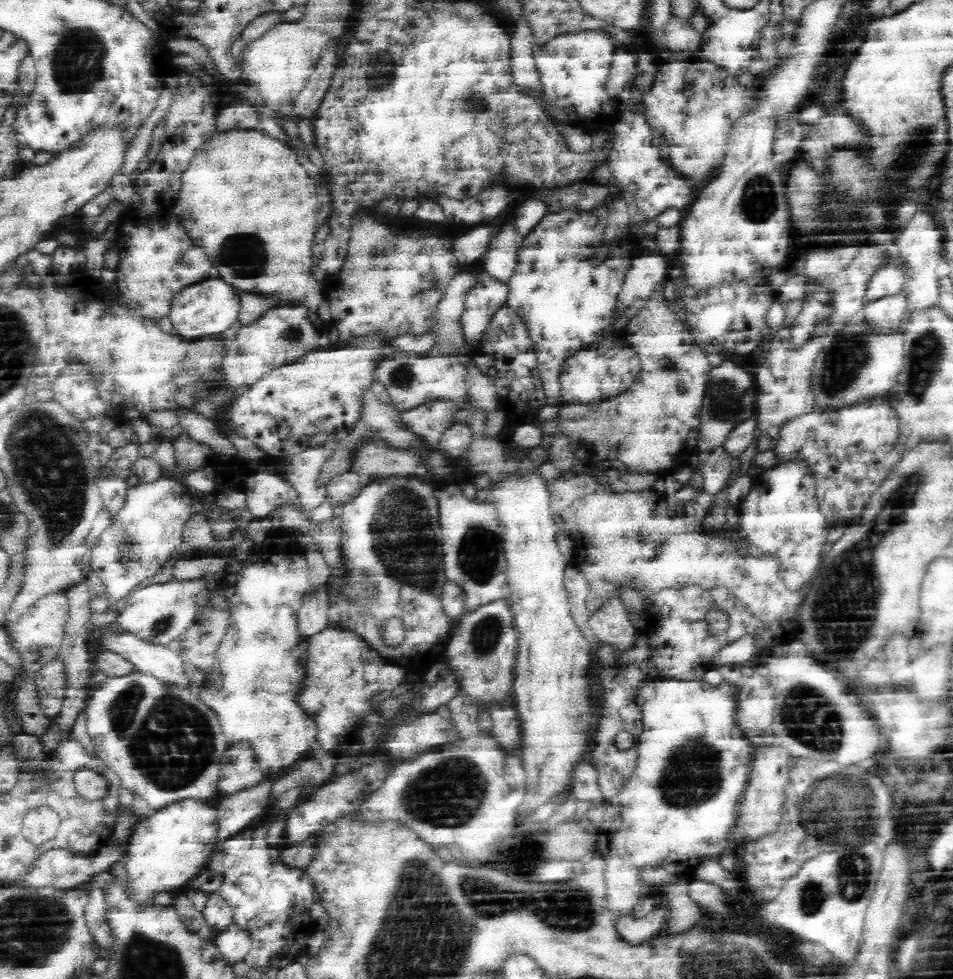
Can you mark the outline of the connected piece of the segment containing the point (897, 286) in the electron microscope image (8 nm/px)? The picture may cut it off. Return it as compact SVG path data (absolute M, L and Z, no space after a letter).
M886 264L876 274L870 274L867 282L865 292L867 301L896 296L905 288L906 270L900 266L894 266L894 264Z

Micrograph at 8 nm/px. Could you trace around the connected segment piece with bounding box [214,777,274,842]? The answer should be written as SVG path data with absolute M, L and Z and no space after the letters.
M265 777L260 784L227 796L218 806L214 806L216 808L216 816L214 816L216 817L216 842L224 842L234 837L242 830L250 827L248 824L251 824L254 818L258 818L264 812L264 808L266 808L266 796L268 794L267 790L271 790L273 779L272 777Z

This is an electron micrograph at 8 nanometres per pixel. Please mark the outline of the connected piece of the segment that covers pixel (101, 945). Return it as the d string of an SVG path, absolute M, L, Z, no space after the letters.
M92 883L88 886L84 914L87 927L100 952L104 952L108 946L108 925L104 924L104 911L104 893L98 885Z

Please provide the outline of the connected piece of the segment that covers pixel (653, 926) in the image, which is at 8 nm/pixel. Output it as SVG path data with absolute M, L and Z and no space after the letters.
M665 904L658 906L650 914L636 918L627 911L614 918L620 936L630 943L644 943L650 936L655 938L663 934L669 920L669 911Z

